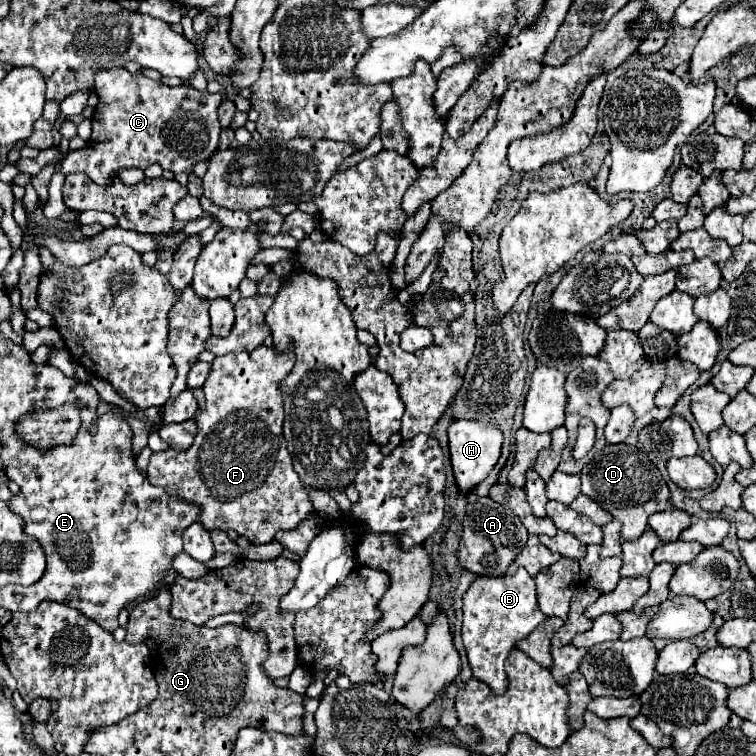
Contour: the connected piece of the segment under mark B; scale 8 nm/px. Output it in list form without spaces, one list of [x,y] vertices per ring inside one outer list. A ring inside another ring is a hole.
[[[519,568],[515,576],[479,576],[463,594],[463,644],[473,670],[473,676],[485,682],[495,694],[507,690],[509,678],[505,672],[505,660],[519,640],[529,636],[547,616],[539,610],[535,580],[525,568]]]

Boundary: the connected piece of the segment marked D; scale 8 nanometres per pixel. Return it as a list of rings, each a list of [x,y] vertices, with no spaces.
[[[607,444],[599,450],[581,472],[581,492],[595,500],[613,518],[621,520],[623,540],[637,540],[645,528],[647,518],[655,512],[663,512],[669,506],[669,488],[657,466],[629,444]]]

